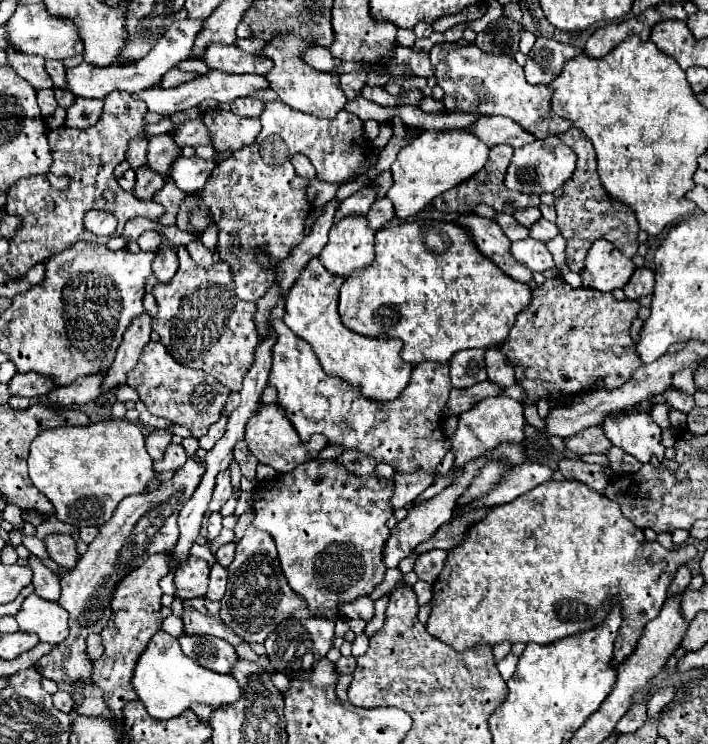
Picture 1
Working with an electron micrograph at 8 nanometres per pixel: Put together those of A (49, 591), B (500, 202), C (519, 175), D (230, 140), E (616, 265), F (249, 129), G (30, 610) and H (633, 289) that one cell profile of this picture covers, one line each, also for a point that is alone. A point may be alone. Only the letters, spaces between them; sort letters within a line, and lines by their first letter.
A
B
C
D F
E
G
H

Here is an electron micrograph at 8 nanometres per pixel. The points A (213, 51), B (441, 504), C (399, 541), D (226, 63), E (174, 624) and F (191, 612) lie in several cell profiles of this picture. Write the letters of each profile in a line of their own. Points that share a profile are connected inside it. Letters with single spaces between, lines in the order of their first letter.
A D
B C
E
F

